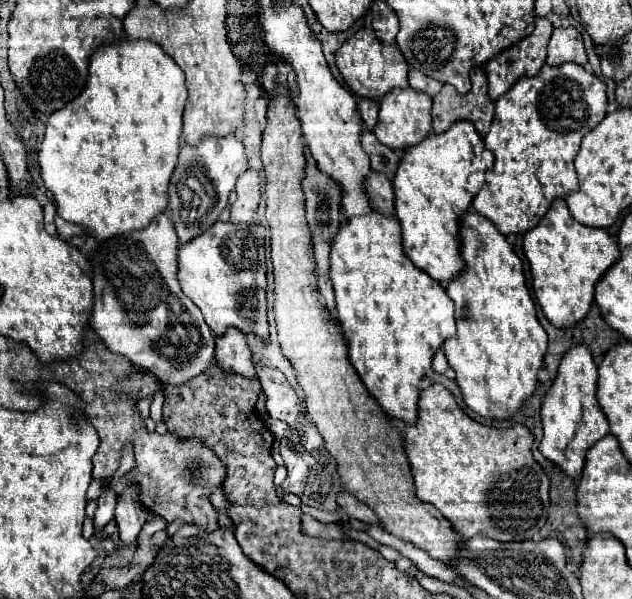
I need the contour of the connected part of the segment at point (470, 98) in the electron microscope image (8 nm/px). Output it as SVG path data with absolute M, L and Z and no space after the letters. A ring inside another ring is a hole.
M476 67L472 71L472 89L468 95L458 95L452 85L444 85L434 97L432 105L432 125L436 133L446 131L454 121L472 121L476 131L484 137L490 129L494 117L494 103L488 97L488 81L484 69Z

